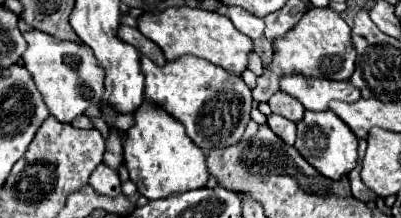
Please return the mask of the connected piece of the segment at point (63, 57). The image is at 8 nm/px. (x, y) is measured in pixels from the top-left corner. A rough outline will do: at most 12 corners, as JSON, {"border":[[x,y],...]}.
{"border":[[23,32],[23,66],[49,112],[73,122],[103,100],[87,44]]}

